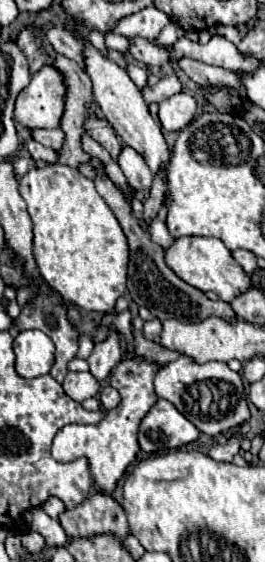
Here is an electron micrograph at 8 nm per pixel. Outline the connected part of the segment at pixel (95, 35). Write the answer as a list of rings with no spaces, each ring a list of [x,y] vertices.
[[[92,30],[88,34],[88,40],[91,42],[91,44],[104,56],[108,57],[108,52],[107,48],[105,46],[105,41],[104,41],[104,34],[102,34],[98,30]]]

